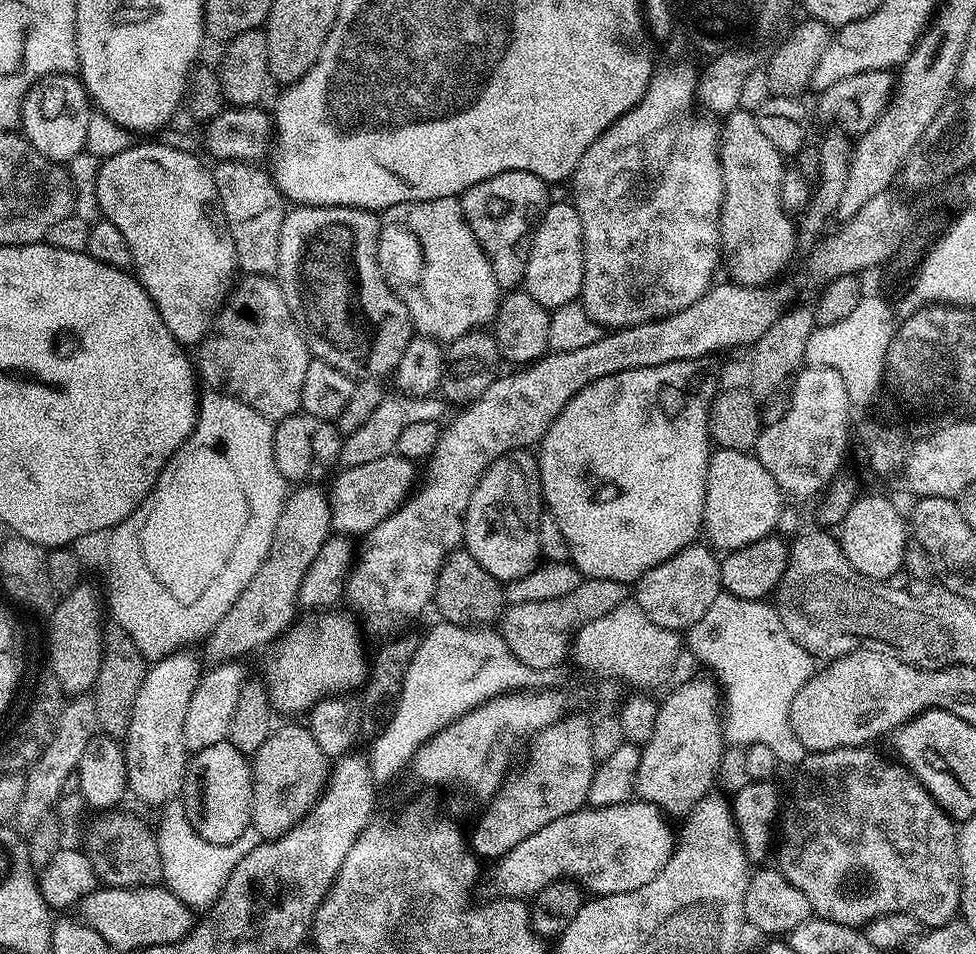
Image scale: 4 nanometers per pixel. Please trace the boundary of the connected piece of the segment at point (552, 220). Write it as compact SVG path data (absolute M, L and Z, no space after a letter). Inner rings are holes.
M549 203L544 217L536 225L536 232L532 235L530 258L526 262L526 274L522 285L523 291L530 294L543 308L555 310L573 303L579 297L584 281L584 235L582 234L582 218L578 218L575 204Z

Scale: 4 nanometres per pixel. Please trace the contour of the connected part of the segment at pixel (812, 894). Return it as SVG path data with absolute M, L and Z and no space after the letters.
M861 746L858 748L835 748L834 750L826 750L825 752L808 752L804 759L800 761L798 767L795 769L796 781L792 784L792 797L788 800L782 808L782 822L784 818L784 837L780 840L780 864L778 863L778 871L790 882L790 886L798 886L798 890L802 890L802 894L806 894L806 902L810 902L813 913L822 918L826 918L830 922L842 922L851 928L860 928L868 924L874 918L885 916L886 914L910 914L915 918L917 925L923 926L925 929L941 928L942 925L950 923L951 920L957 919L960 911L960 859L958 858L958 850L956 849L956 838L958 835L957 825L954 823L952 817L947 816L938 806L938 802L932 795L916 781L915 776L904 767L903 764L897 762L895 759L883 756L880 752L875 752L875 747Z

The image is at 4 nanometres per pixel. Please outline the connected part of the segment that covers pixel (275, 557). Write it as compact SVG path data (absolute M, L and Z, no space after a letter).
M308 486L297 487L300 488L297 492L296 489L289 491L288 501L282 506L282 518L278 518L278 530L274 530L274 542L270 542L268 557L262 566L258 566L258 574L254 574L250 586L238 594L238 602L226 610L226 618L218 622L203 645L202 656L209 665L227 664L244 658L240 656L279 640L293 625L293 616L300 603L298 590L302 586L302 578L333 531L327 491L323 487L304 487Z

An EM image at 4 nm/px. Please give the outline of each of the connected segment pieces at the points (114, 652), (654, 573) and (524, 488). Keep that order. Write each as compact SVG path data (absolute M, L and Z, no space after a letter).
M114 622L104 625L104 653L102 666L98 670L94 699L96 702L96 722L103 735L122 738L128 733L130 718L134 710L134 698L142 690L146 661L143 654L134 646L134 638Z
M694 542L683 548L666 562L652 567L635 583L635 603L656 626L672 631L687 631L702 618L722 591L719 557L715 557L707 545L699 544Z
M528 450L507 452L482 474L464 519L463 547L476 559L478 566L501 582L520 580L541 563L539 520L542 513L540 466Z

